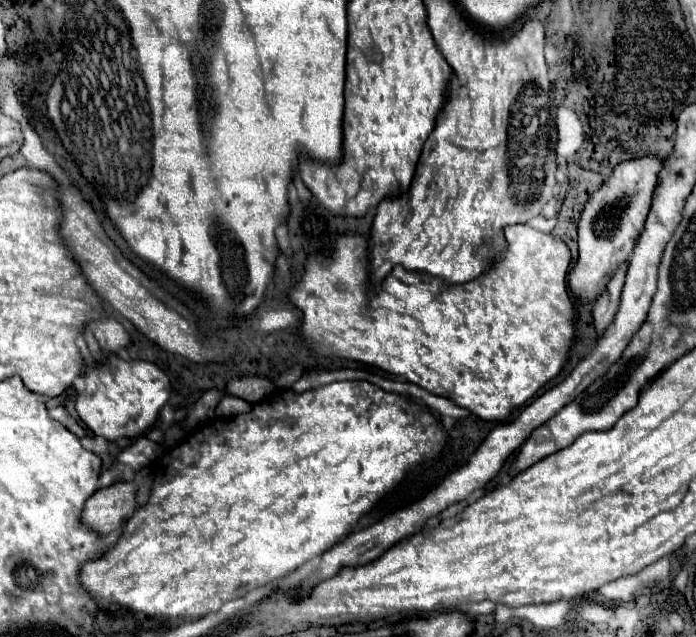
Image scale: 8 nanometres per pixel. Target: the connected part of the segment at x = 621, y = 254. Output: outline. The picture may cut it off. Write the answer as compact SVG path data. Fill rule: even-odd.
M638 157L632 161L622 161L620 165L614 167L612 177L606 181L606 185L602 185L588 199L582 211L582 219L578 223L578 261L568 277L568 285L572 289L572 295L582 303L594 303L598 299L592 309L598 337L608 329L608 325L614 321L618 313L620 293L624 285L624 271L616 269L628 263L634 243L644 229L644 221L650 211L650 201L658 183L660 169L662 159L658 157ZM602 289L606 291L602 293Z

